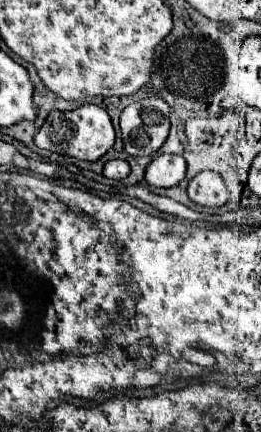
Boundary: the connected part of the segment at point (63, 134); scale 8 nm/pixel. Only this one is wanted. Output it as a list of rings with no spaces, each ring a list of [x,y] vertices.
[[[85,103],[71,111],[51,111],[43,123],[43,127],[35,135],[35,145],[39,149],[47,149],[53,153],[69,155],[79,161],[97,161],[101,159],[115,143],[115,131],[107,111],[99,105]]]

